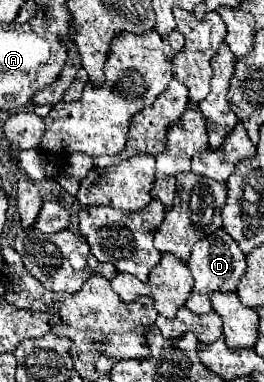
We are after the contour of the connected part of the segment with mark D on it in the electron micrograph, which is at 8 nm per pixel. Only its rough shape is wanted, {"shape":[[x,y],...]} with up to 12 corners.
{"shape":[[219,229],[193,245],[189,311],[211,311],[211,293],[231,293],[245,255]]}

